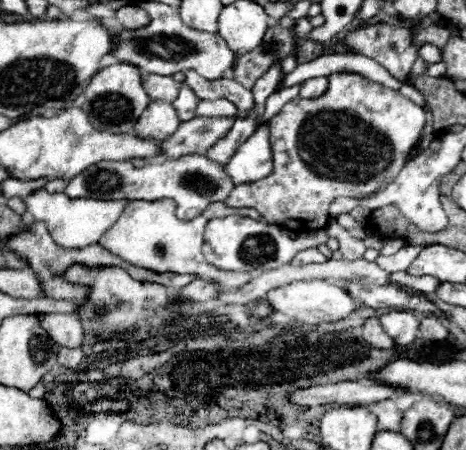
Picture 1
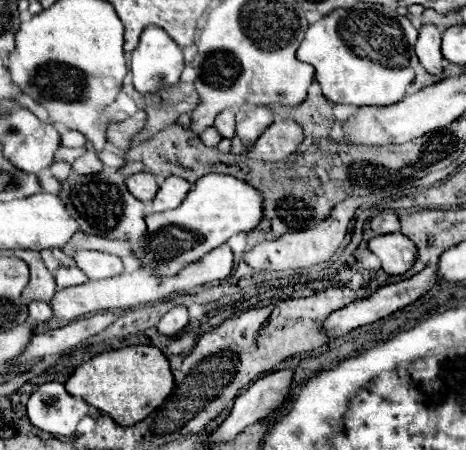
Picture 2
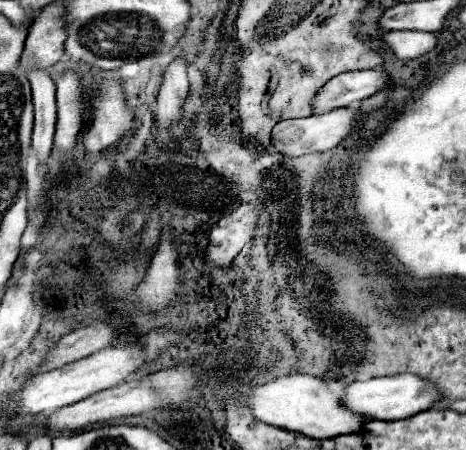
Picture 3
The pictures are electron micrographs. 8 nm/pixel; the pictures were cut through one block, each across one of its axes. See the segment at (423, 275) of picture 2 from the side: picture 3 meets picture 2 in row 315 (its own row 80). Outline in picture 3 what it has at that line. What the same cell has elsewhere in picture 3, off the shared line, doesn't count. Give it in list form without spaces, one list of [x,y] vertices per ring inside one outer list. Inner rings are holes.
[[[382,68],[374,70],[360,70],[360,72],[346,72],[332,78],[324,90],[314,98],[314,112],[328,112],[334,108],[354,106],[364,98],[374,96],[376,92],[384,90],[390,82],[390,76]]]

